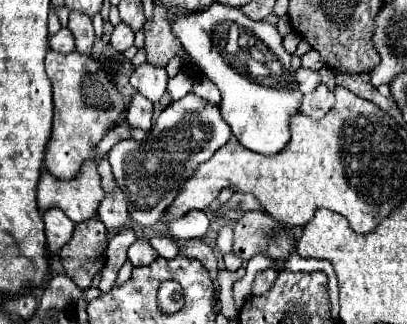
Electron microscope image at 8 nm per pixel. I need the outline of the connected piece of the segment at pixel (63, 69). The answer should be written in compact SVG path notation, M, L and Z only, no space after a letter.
M49 51L45 59L45 67L53 83L53 103L55 103L53 133L47 143L45 169L55 179L69 181L81 171L87 159L97 163L107 157L107 155L95 153L95 147L107 135L109 129L121 123L125 101L91 55L81 55L77 51L67 55Z

